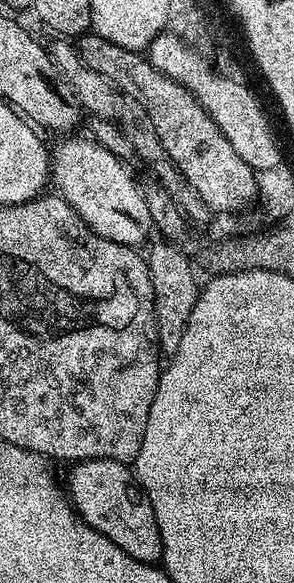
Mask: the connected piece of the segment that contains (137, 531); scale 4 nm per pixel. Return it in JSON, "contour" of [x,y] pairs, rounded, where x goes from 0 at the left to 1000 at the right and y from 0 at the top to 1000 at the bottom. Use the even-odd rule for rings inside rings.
{"contour":[[[323,787],[259,792],[238,804],[248,806],[235,811],[228,851],[276,892],[323,913],[347,914],[354,921],[378,923],[395,935],[418,938],[418,945],[432,945],[446,959],[544,964],[554,931],[541,918],[541,897],[449,803],[405,791]]]}

